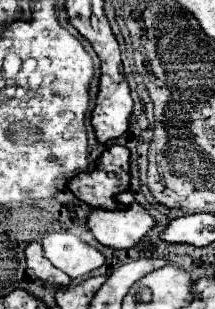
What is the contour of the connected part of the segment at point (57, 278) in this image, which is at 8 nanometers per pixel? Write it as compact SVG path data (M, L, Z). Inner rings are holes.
M32 242L26 246L24 250L26 254L26 264L28 268L44 282L54 284L54 286L68 286L70 284L70 276L64 274L62 270L58 270L56 266L52 266L44 256L42 256L42 246L38 242Z

